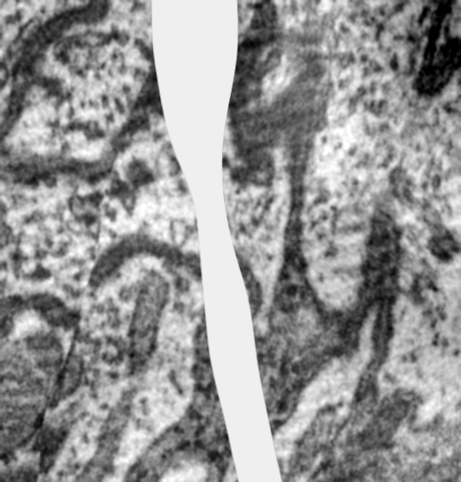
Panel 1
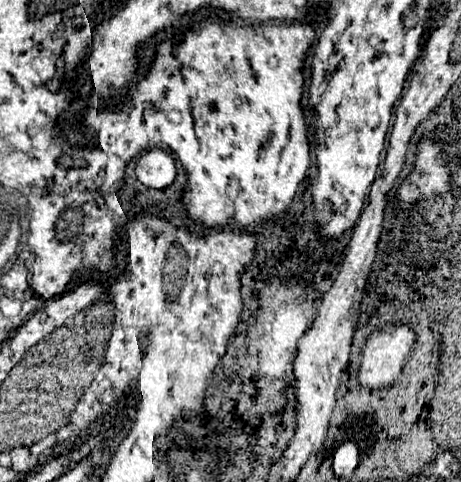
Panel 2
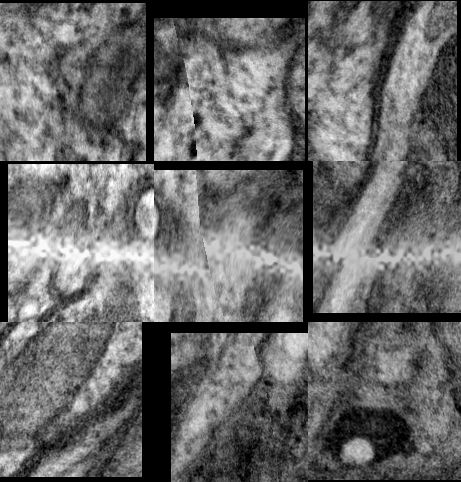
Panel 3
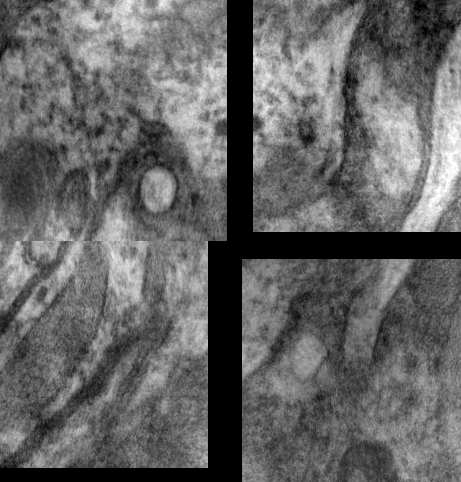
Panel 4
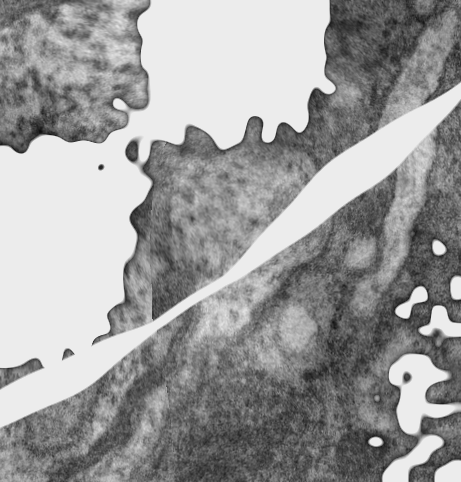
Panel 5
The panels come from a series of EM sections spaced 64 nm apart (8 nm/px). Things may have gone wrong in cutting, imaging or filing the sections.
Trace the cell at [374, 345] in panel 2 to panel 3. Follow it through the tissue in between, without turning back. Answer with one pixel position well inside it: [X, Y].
[392, 367]

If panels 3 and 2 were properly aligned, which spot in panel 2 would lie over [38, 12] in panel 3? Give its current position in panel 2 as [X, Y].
[45, 35]

